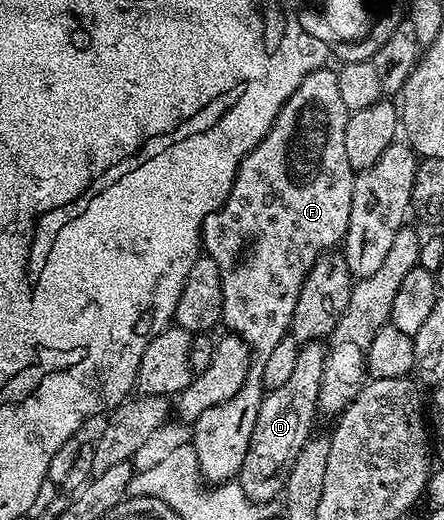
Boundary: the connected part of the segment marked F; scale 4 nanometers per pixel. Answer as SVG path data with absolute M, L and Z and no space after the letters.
M328 69L310 72L310 76L298 84L294 96L290 96L278 112L270 132L266 132L264 139L242 160L228 199L204 221L202 250L218 264L218 276L222 276L223 325L248 345L255 359L248 367L248 381L242 388L238 388L226 404L206 408L206 412L191 423L190 444L200 465L199 475L208 484L230 482L239 475L250 448L250 436L254 436L254 424L258 424L258 412L264 403L266 390L261 385L264 361L269 359L278 340L289 333L304 277L321 254L343 243L350 224L354 181L354 171L346 158L346 124L350 111L342 104L342 92L338 92L337 71Z

